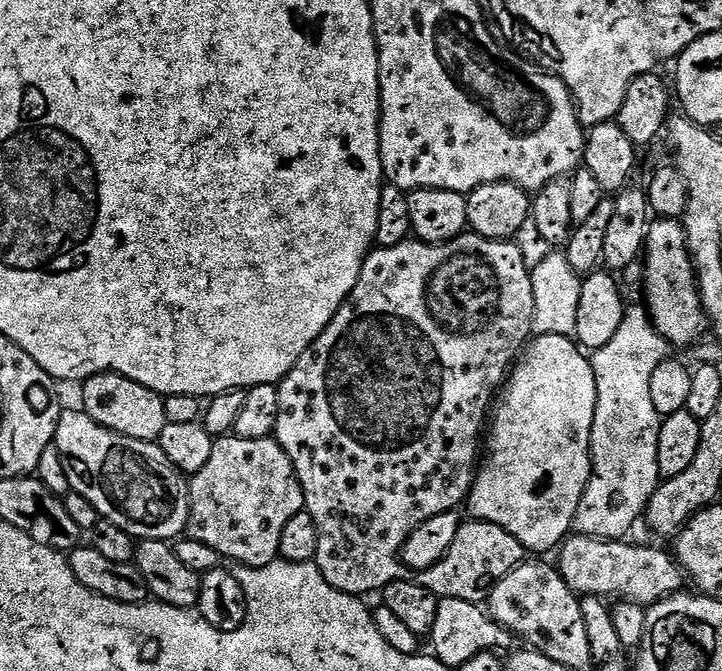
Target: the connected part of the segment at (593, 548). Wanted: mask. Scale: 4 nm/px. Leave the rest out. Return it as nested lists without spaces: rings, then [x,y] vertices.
[[[569,535],[560,545],[558,567],[562,578],[570,587],[584,596],[620,596],[621,601],[651,606],[664,600],[667,596],[675,596],[686,584],[686,573],[676,562],[675,555],[663,552],[660,548],[647,548],[644,544],[628,544],[624,540],[599,540],[593,536]]]

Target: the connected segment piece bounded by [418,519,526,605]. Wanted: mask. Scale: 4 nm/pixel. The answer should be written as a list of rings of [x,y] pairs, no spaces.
[[[473,519],[472,524],[461,523],[454,542],[450,542],[448,552],[443,560],[437,562],[433,568],[419,573],[418,579],[422,586],[426,586],[437,598],[444,597],[464,599],[466,602],[483,605],[492,587],[510,570],[514,570],[526,559],[526,550],[502,526],[485,524],[483,520]]]

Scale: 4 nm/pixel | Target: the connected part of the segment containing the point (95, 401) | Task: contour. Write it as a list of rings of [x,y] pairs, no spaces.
[[[103,372],[97,376],[91,376],[89,380],[83,381],[82,388],[84,388],[83,411],[87,412],[90,418],[94,418],[94,422],[126,438],[159,441],[162,430],[168,424],[168,419],[164,409],[164,397],[154,390],[117,372]]]

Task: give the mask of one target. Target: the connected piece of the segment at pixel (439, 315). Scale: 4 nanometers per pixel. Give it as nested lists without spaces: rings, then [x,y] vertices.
[[[471,230],[465,231],[463,236],[456,236],[452,240],[447,240],[441,244],[428,244],[425,240],[417,240],[409,238],[403,240],[398,246],[390,246],[389,248],[373,247],[367,258],[364,259],[362,266],[362,274],[360,282],[354,286],[354,290],[346,298],[346,302],[338,310],[338,314],[334,314],[334,318],[330,322],[330,326],[326,326],[326,330],[322,330],[322,334],[317,338],[306,350],[306,354],[302,354],[298,358],[298,362],[289,372],[287,372],[280,381],[278,387],[278,422],[274,439],[276,443],[282,446],[282,450],[290,458],[290,462],[296,471],[298,482],[304,491],[304,506],[307,512],[313,516],[314,526],[317,527],[317,550],[314,557],[314,563],[320,567],[320,572],[326,578],[326,582],[330,582],[330,586],[334,586],[343,592],[351,592],[353,594],[365,594],[364,592],[372,592],[375,590],[383,590],[393,578],[400,578],[405,575],[406,569],[402,563],[401,556],[404,550],[406,538],[410,538],[412,531],[416,529],[422,522],[426,522],[430,518],[434,518],[443,512],[450,512],[460,507],[467,501],[468,494],[472,490],[472,482],[478,471],[478,460],[476,464],[476,455],[482,452],[482,440],[480,444],[480,431],[485,431],[486,421],[490,416],[490,409],[493,407],[494,401],[497,399],[498,393],[501,391],[502,385],[507,381],[510,375],[510,369],[515,365],[518,357],[523,353],[526,347],[526,341],[533,335],[534,329],[534,286],[532,285],[532,273],[530,264],[524,261],[524,252],[512,240],[491,240],[479,236],[477,232]]]

